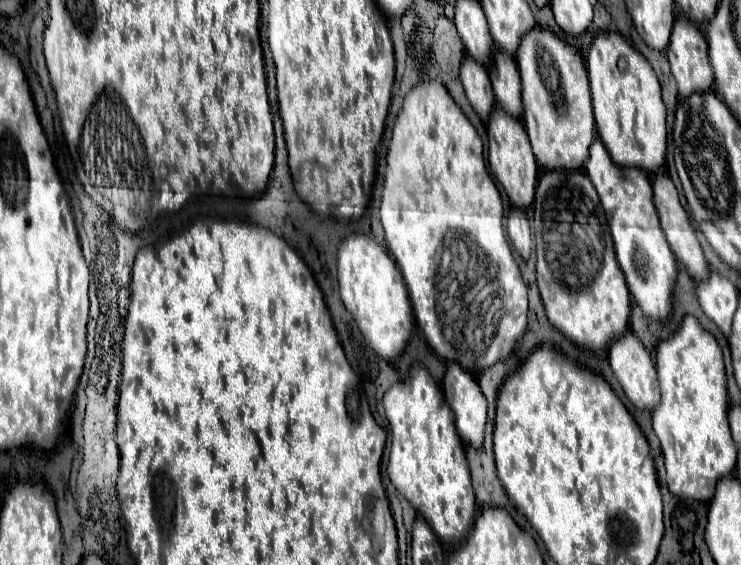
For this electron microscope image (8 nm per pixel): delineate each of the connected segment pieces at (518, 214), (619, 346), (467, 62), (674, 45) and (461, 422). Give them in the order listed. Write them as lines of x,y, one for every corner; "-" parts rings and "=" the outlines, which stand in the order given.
514,208
508,214
506,230
508,230
508,238
510,238
512,246
526,260
530,256
530,250
532,250
532,232
530,232
530,224
528,224
526,214
520,208
=
632,330
610,344
610,366
630,402
640,410
652,410
660,402
656,368
650,352
=
466,54
460,66
460,80
464,84
472,108
480,114
482,120
488,120
488,114
492,112
496,100
492,94
492,84
486,68
=
686,16
676,20
668,48
664,50
678,82
682,98
698,92
708,92
714,82
714,74
708,62
708,44
700,28
=
450,362
442,384
446,402
456,418
456,430
460,438
470,446
480,448
488,404
478,382
464,368
460,368
458,362

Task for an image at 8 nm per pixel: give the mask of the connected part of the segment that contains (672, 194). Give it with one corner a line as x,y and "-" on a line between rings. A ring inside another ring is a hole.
658,170
656,174
652,174
652,192
654,192
654,206
656,206
656,212
658,212
658,218
660,218
660,224
662,224
662,230
666,234
666,240
676,256
676,260
686,266
688,274
692,278
704,278
704,274
708,274
708,262
704,258
704,252
702,252
702,246
696,238
696,232
690,224
690,218
684,210
684,206
680,204
680,198
678,198
678,190
674,186
674,182
670,180
668,172
666,170

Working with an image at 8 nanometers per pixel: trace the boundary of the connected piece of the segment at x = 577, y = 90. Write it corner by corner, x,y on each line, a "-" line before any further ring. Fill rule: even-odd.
534,26
524,34
516,52
522,76
524,126
532,142
534,156
544,168
582,168
588,148
596,134
594,114
590,112
590,82
580,50
568,46
552,30

